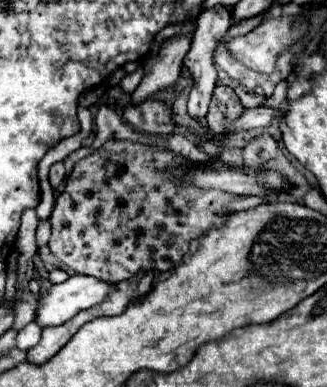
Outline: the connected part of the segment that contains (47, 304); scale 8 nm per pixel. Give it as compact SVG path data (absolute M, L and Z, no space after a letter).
M75 274L61 284L53 284L45 296L39 300L37 322L45 326L59 326L71 320L77 312L97 306L115 290L113 282L103 282L99 278L87 278Z

